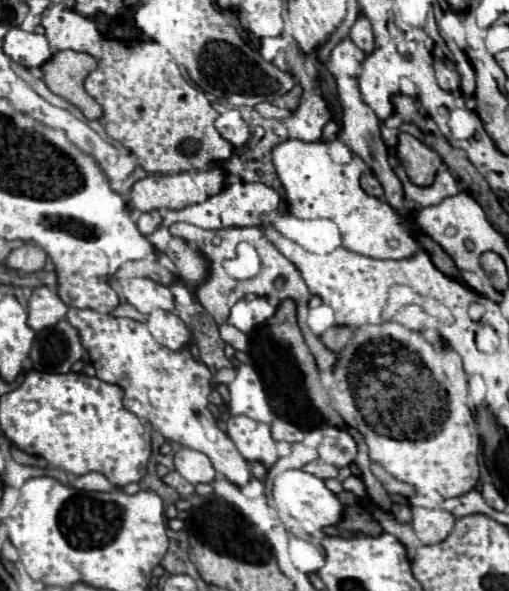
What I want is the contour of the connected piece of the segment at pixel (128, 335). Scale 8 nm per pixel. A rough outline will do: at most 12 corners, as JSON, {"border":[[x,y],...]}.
{"border":[[70,309],[96,377],[230,483],[248,461],[208,411],[212,373],[148,327]]}

